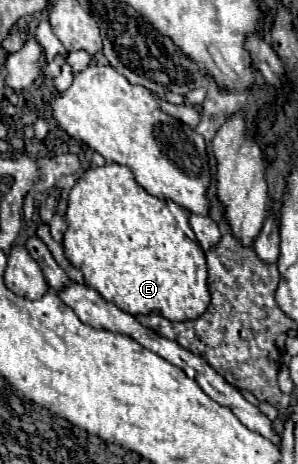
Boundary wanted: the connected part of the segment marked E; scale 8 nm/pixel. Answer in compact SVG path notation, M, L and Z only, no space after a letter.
M106 164L102 168L88 168L86 174L78 180L78 184L70 190L70 196L68 196L68 210L66 210L66 222L68 222L68 228L64 232L64 254L66 258L82 270L84 278L86 278L86 284L90 288L94 288L106 302L112 302L114 306L118 306L120 310L124 310L126 314L132 314L132 316L138 316L138 314L160 314L172 322L184 322L184 320L196 320L200 318L208 304L210 304L210 292L208 292L208 284L206 284L206 258L204 258L204 250L200 248L198 241L194 239L194 232L189 226L189 215L185 213L183 208L178 206L171 200L162 198L156 198L152 194L148 194L142 186L136 184L134 180L134 174L126 168L126 166L120 166L120 164Z

